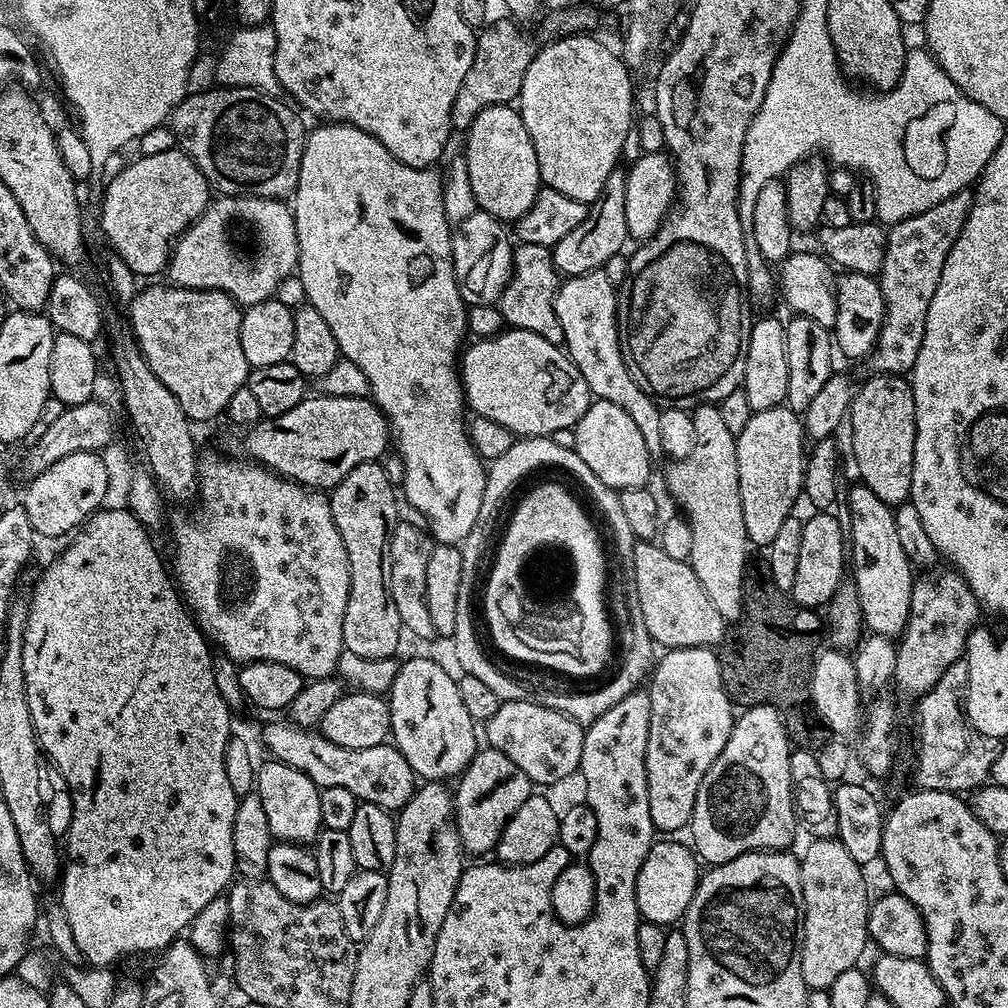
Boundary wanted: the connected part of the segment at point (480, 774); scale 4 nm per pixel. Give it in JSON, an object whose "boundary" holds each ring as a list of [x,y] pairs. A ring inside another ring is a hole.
{"boundary":[[[484,746],[468,763],[468,767],[464,769],[458,783],[460,785],[455,785],[454,788],[454,823],[460,835],[461,845],[468,854],[472,854],[472,852],[491,853],[496,847],[500,831],[506,826],[506,822],[512,817],[514,810],[518,810],[518,806],[522,806],[522,802],[526,802],[526,798],[533,795],[532,779],[526,774],[522,774],[520,769],[514,766],[514,762],[510,758],[506,758],[506,754],[502,754],[502,750]]]}

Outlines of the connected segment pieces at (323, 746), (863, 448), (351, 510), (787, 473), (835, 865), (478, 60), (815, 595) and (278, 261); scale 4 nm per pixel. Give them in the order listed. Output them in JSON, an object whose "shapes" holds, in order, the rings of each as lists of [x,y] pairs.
{"shapes":[[[[272,718],[268,725],[260,729],[260,738],[267,755],[273,760],[294,766],[302,770],[317,788],[346,786],[350,794],[365,804],[382,806],[389,810],[399,810],[406,806],[408,799],[418,787],[416,771],[402,758],[402,754],[391,743],[365,748],[343,748],[327,740],[319,731],[300,728],[287,718]]],[[[872,374],[864,385],[855,389],[850,409],[852,420],[852,456],[856,459],[859,479],[867,485],[882,502],[890,507],[905,503],[912,495],[914,474],[914,434],[916,433],[916,411],[911,383],[900,374]]],[[[371,460],[362,466],[354,466],[354,470],[350,470],[350,474],[346,474],[346,478],[342,478],[342,482],[338,482],[335,488],[331,489],[330,499],[332,501],[332,513],[334,514],[334,522],[338,526],[338,534],[342,534],[342,542],[346,542],[346,554],[350,562],[350,598],[346,602],[346,618],[342,622],[342,634],[344,635],[344,647],[355,652],[361,658],[366,659],[386,659],[395,657],[395,646],[398,644],[399,628],[401,626],[397,607],[394,606],[394,599],[391,598],[390,586],[390,562],[388,555],[390,554],[390,544],[392,531],[394,530],[398,515],[396,515],[396,496],[398,500],[398,492],[392,489],[392,480],[388,477],[388,472],[383,468],[383,463]]],[[[787,406],[753,412],[746,430],[736,437],[736,457],[738,458],[738,490],[742,498],[742,522],[746,522],[749,545],[767,546],[774,542],[782,522],[793,515],[796,499],[799,501],[804,487],[804,465],[806,463],[806,435],[801,417]]],[[[838,838],[813,839],[804,856],[799,857],[800,877],[802,878],[802,898],[804,899],[804,931],[800,941],[800,957],[802,958],[802,978],[809,989],[826,990],[846,970],[857,967],[861,963],[860,955],[864,947],[869,947],[868,910],[870,895],[868,884],[864,881],[865,869],[846,851],[846,846]]],[[[515,19],[496,20],[492,25],[479,29],[474,50],[474,62],[470,62],[470,70],[466,70],[466,78],[462,78],[462,86],[454,98],[452,107],[452,126],[456,130],[467,130],[486,110],[486,106],[495,104],[512,104],[522,90],[522,78],[536,57],[538,44],[535,44]]],[[[820,510],[816,516],[807,517],[802,526],[802,547],[798,553],[798,571],[794,577],[794,586],[791,590],[791,598],[793,604],[804,608],[820,608],[823,609],[827,605],[828,600],[836,593],[836,589],[842,583],[842,577],[846,572],[846,532],[838,521],[832,517],[833,513],[828,510]]],[[[220,194],[173,243],[166,276],[177,288],[218,290],[247,306],[275,297],[278,285],[296,272],[297,250],[292,209],[284,200]]]]}

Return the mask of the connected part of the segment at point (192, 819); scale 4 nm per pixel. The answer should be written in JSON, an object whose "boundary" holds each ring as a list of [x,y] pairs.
{"boundary":[[[108,507],[93,512],[67,541],[68,549],[57,560],[50,561],[48,569],[41,574],[32,602],[26,606],[28,617],[22,642],[22,670],[26,670],[26,698],[30,702],[36,741],[59,779],[61,776],[68,783],[68,792],[72,795],[72,821],[68,824],[68,848],[66,844],[66,859],[58,880],[58,901],[65,908],[70,930],[74,932],[74,941],[83,959],[92,966],[112,966],[115,960],[132,956],[135,952],[162,953],[209,902],[225,895],[237,875],[233,825],[238,798],[226,778],[224,761],[234,716],[214,682],[214,671],[211,670],[213,649],[190,615],[165,561],[164,564],[160,561],[148,537],[149,529],[127,507]]]}

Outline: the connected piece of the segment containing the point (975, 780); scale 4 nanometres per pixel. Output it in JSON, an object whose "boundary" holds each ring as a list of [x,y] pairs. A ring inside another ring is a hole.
{"boundary":[[[967,659],[954,662],[936,685],[915,701],[916,780],[920,788],[968,794],[989,783],[1001,741],[982,734],[969,722],[964,711],[969,678]]]}

